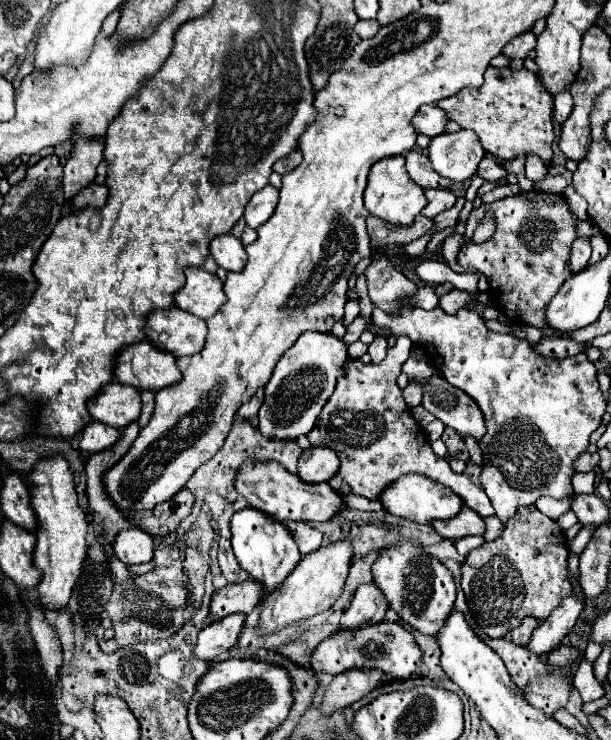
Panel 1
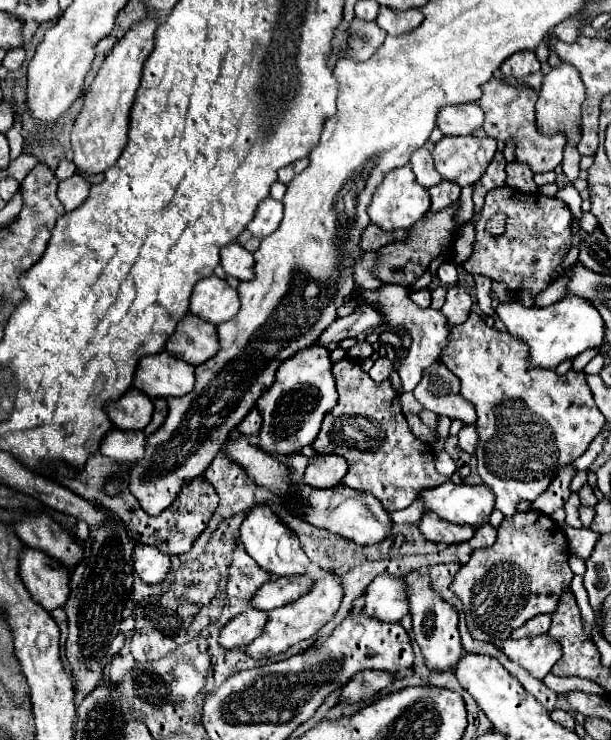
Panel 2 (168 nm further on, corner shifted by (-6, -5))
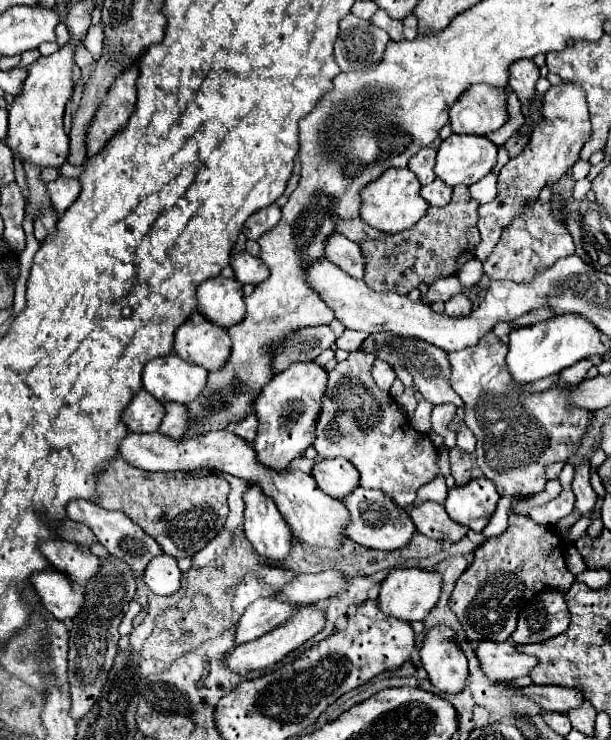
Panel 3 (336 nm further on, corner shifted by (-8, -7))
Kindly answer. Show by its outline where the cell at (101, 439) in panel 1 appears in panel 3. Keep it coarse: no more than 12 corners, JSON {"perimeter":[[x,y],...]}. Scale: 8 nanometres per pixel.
{"perimeter":[[233,430],[127,434],[147,472],[219,470],[259,486],[293,536],[339,548],[349,512],[299,470],[273,470]]}

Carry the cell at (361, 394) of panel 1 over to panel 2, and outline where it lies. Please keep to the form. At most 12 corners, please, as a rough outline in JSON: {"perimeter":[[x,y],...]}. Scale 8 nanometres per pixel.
{"perimeter":[[333,364],[339,400],[311,446],[389,512],[449,480],[389,380]]}

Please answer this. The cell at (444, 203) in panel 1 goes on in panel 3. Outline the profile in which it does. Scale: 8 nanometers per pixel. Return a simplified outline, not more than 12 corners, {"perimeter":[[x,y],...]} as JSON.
{"perimeter":[[435,178],[421,188],[431,206],[447,206],[453,188]]}

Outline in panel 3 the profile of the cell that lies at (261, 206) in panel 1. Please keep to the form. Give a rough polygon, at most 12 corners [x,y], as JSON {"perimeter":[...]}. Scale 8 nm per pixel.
{"perimeter":[[277,204],[255,212],[243,226],[249,240],[259,240],[281,220]]}

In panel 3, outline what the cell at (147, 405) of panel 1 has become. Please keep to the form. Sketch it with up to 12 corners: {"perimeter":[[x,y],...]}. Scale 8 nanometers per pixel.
{"perimeter":[[165,402],[159,434],[181,438],[187,430],[187,408]]}

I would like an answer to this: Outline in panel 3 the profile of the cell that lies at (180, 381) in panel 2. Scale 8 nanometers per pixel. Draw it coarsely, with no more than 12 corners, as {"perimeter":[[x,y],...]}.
{"perimeter":[[175,354],[153,358],[143,388],[159,402],[201,394],[205,368]]}

